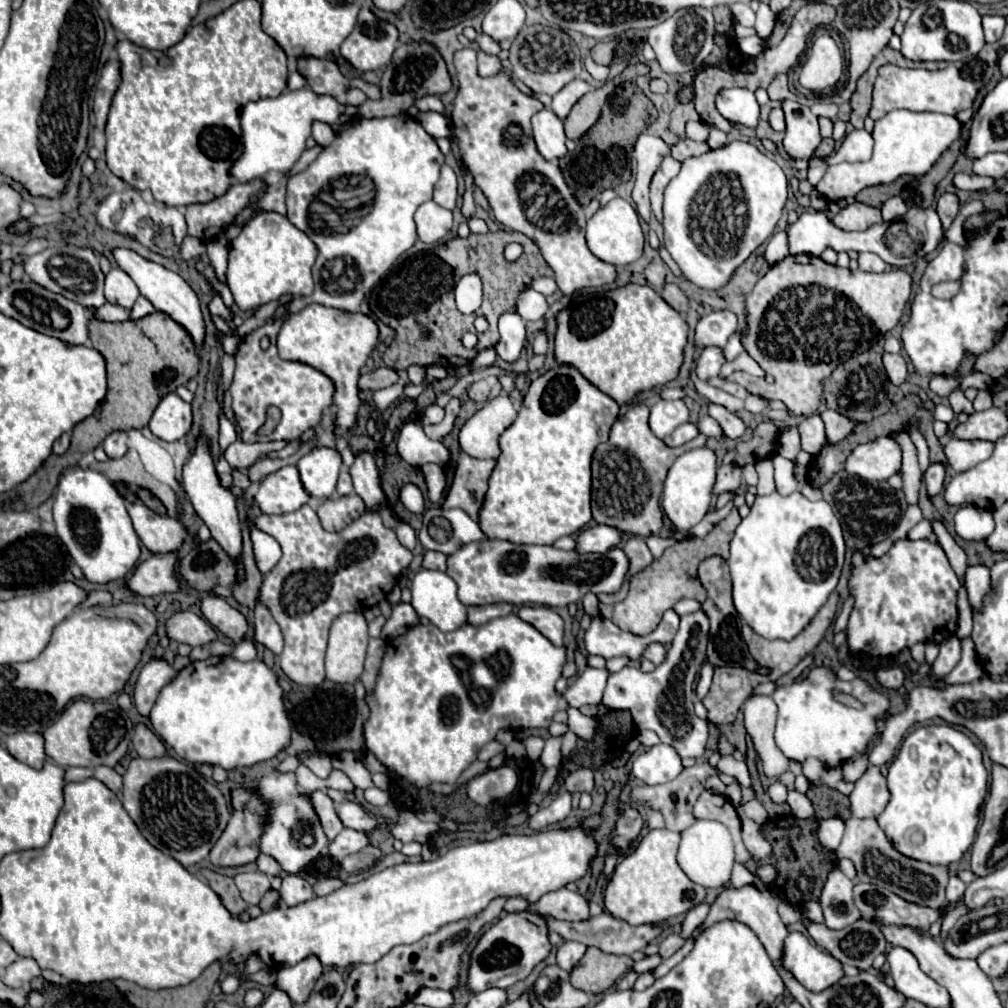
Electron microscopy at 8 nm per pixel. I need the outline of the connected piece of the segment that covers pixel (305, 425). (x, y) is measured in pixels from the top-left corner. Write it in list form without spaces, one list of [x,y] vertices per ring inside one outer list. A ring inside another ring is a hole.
[[[286,306],[278,308],[274,318],[276,318],[274,324],[264,324],[256,332],[242,338],[238,352],[236,352],[236,370],[234,370],[230,394],[232,394],[232,410],[240,428],[240,440],[244,442],[262,440],[260,436],[256,436],[256,430],[264,424],[268,406],[278,406],[282,410],[282,418],[276,430],[270,436],[266,436],[266,440],[296,440],[306,430],[314,428],[320,422],[322,412],[330,408],[332,404],[334,384],[328,376],[324,376],[322,372],[306,364],[280,360],[278,350],[276,350],[276,334],[286,318]],[[262,336],[270,338],[268,350],[260,348]]]

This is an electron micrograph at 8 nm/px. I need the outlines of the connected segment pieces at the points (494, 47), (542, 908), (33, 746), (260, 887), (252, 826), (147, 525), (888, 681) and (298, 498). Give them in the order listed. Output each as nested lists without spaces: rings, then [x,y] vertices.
[[[481,33],[478,36],[478,44],[480,44],[482,52],[486,52],[486,54],[498,54],[500,52],[500,46],[490,36],[486,36],[486,34]]]
[[[568,888],[544,894],[536,904],[530,904],[530,910],[540,916],[554,916],[558,920],[584,920],[588,918],[588,902]]]
[[[30,732],[12,734],[6,738],[6,750],[16,760],[20,760],[32,768],[40,768],[46,760],[44,738],[40,734],[30,734]]]
[[[242,872],[234,876],[234,884],[248,904],[258,904],[264,892],[270,890],[270,876],[262,872]]]
[[[252,798],[246,810],[232,812],[230,822],[220,840],[210,850],[214,866],[242,866],[258,858],[258,840],[262,836],[262,824],[266,806]]]
[[[140,500],[131,504],[128,513],[138,538],[152,554],[178,552],[188,536],[186,526],[178,518],[160,516],[146,508]]]
[[[892,666],[892,668],[882,668],[878,672],[878,682],[884,688],[898,688],[904,684],[904,670],[900,666]]]
[[[296,466],[280,468],[264,476],[258,482],[258,492],[254,496],[256,506],[264,514],[288,514],[296,512],[308,502],[308,494],[300,482]]]

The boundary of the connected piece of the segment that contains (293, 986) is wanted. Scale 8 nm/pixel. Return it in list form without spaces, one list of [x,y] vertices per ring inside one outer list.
[[[304,958],[304,962],[298,962],[296,966],[284,966],[278,970],[276,976],[276,988],[284,990],[292,1002],[306,1002],[318,976],[322,974],[324,966],[320,966],[318,958]]]

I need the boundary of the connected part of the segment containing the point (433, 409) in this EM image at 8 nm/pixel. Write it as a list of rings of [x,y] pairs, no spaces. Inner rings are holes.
[[[436,404],[428,406],[428,408],[422,412],[422,422],[424,422],[424,424],[438,424],[438,422],[442,422],[442,418],[444,418],[444,408],[440,408],[440,406],[436,406]]]

